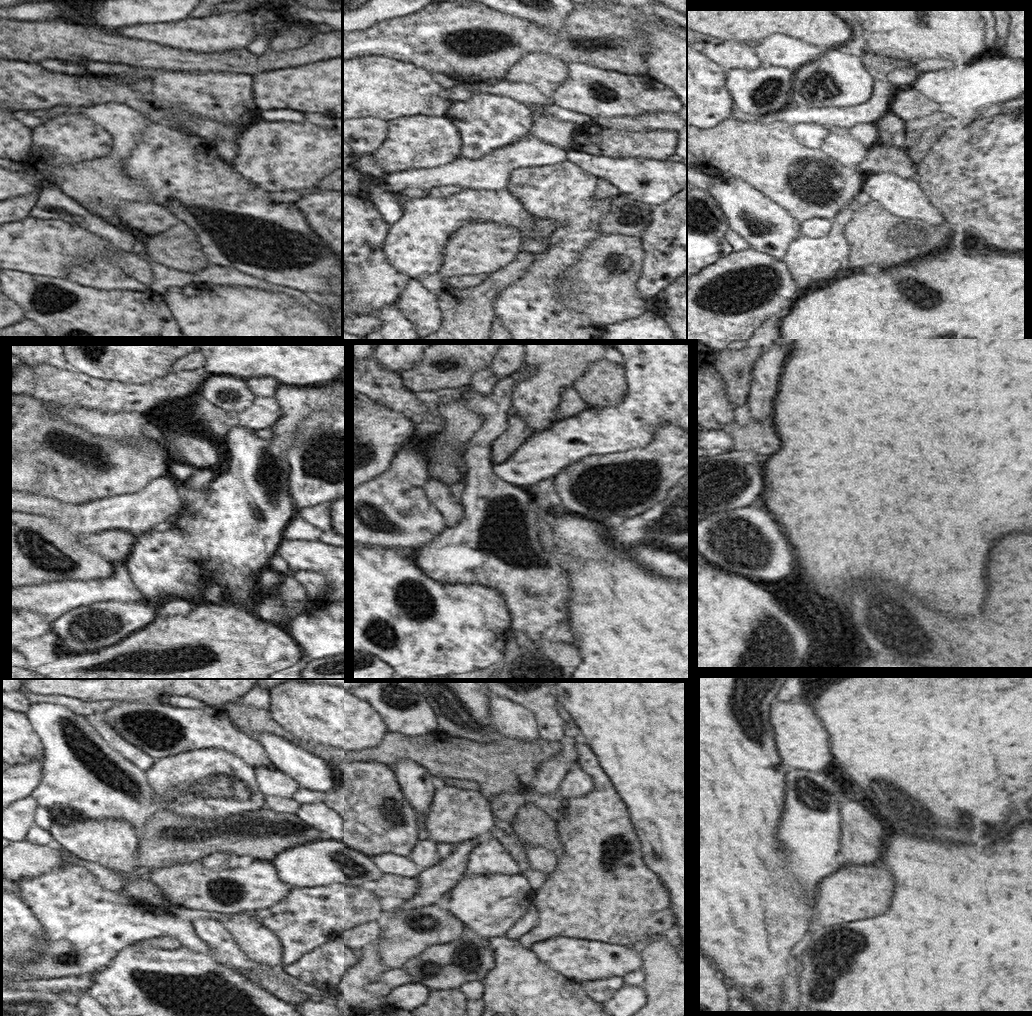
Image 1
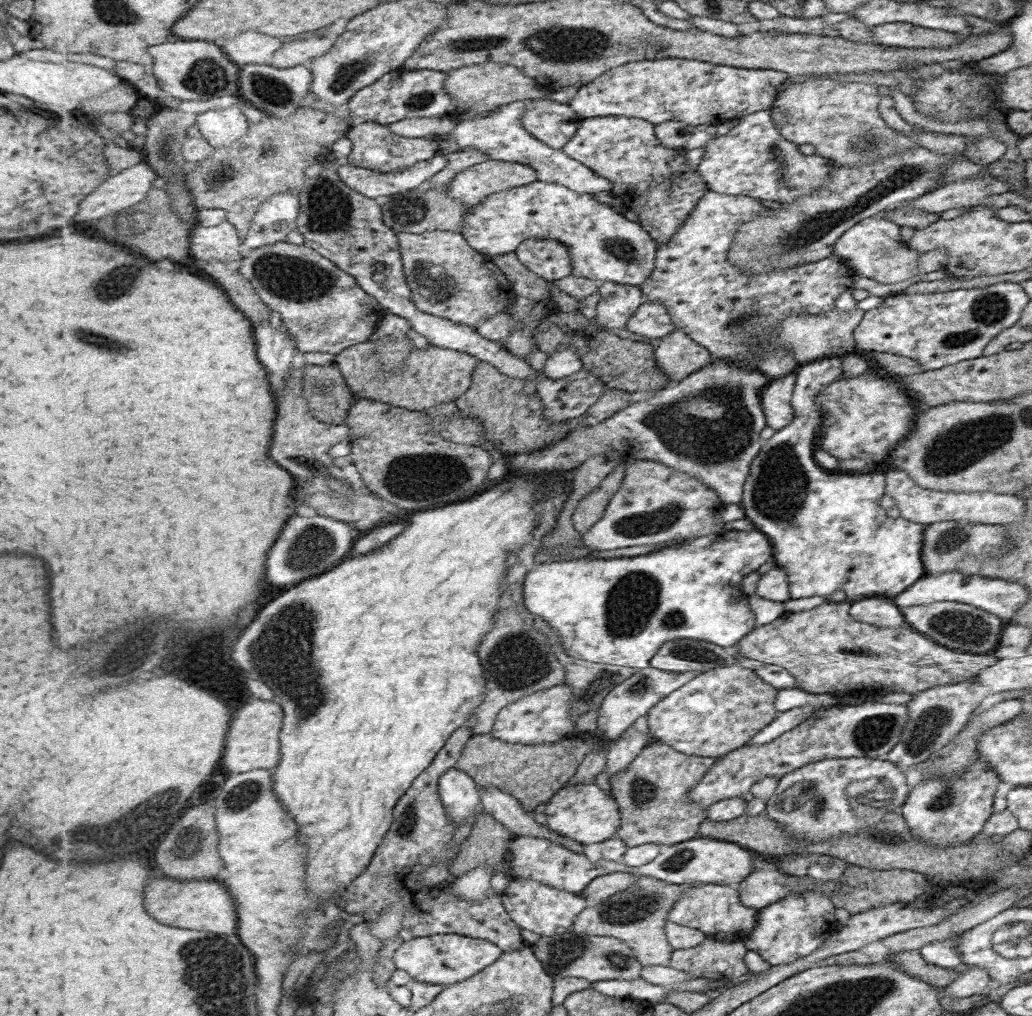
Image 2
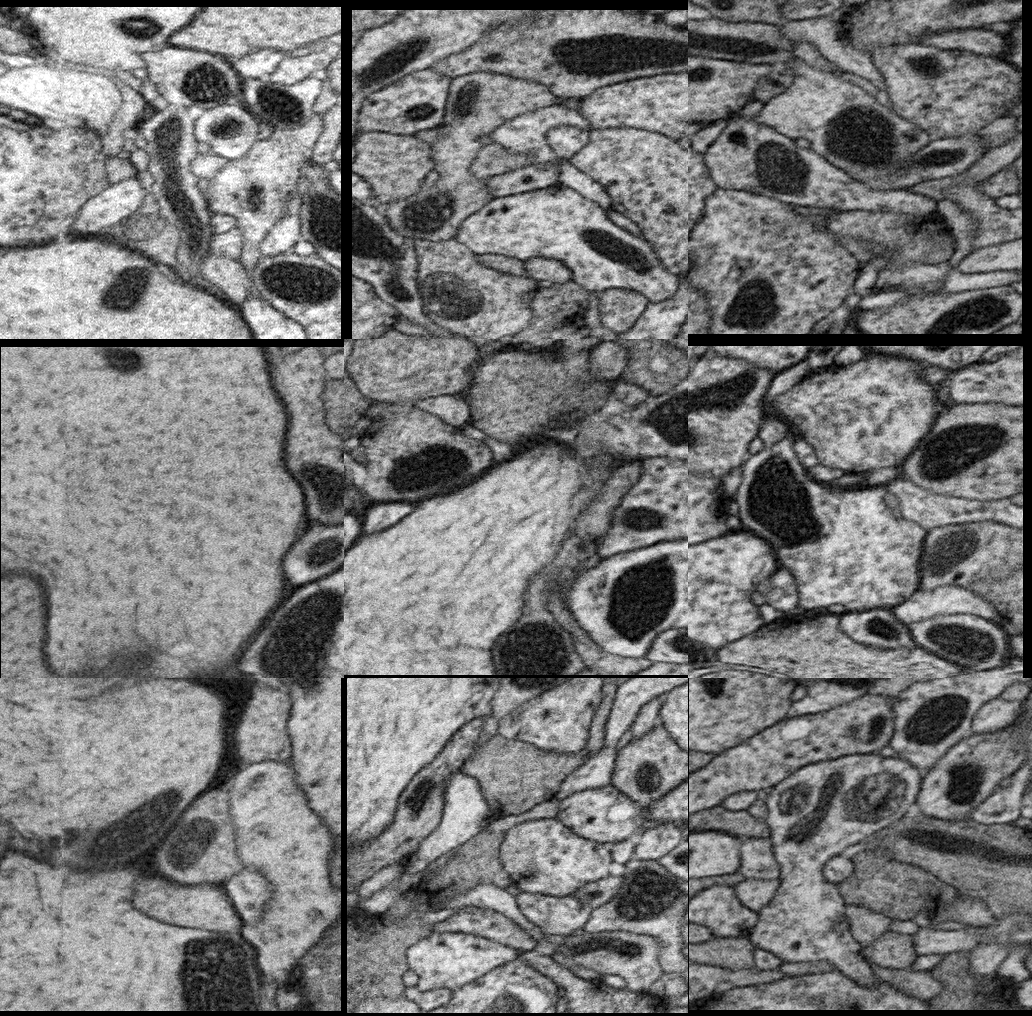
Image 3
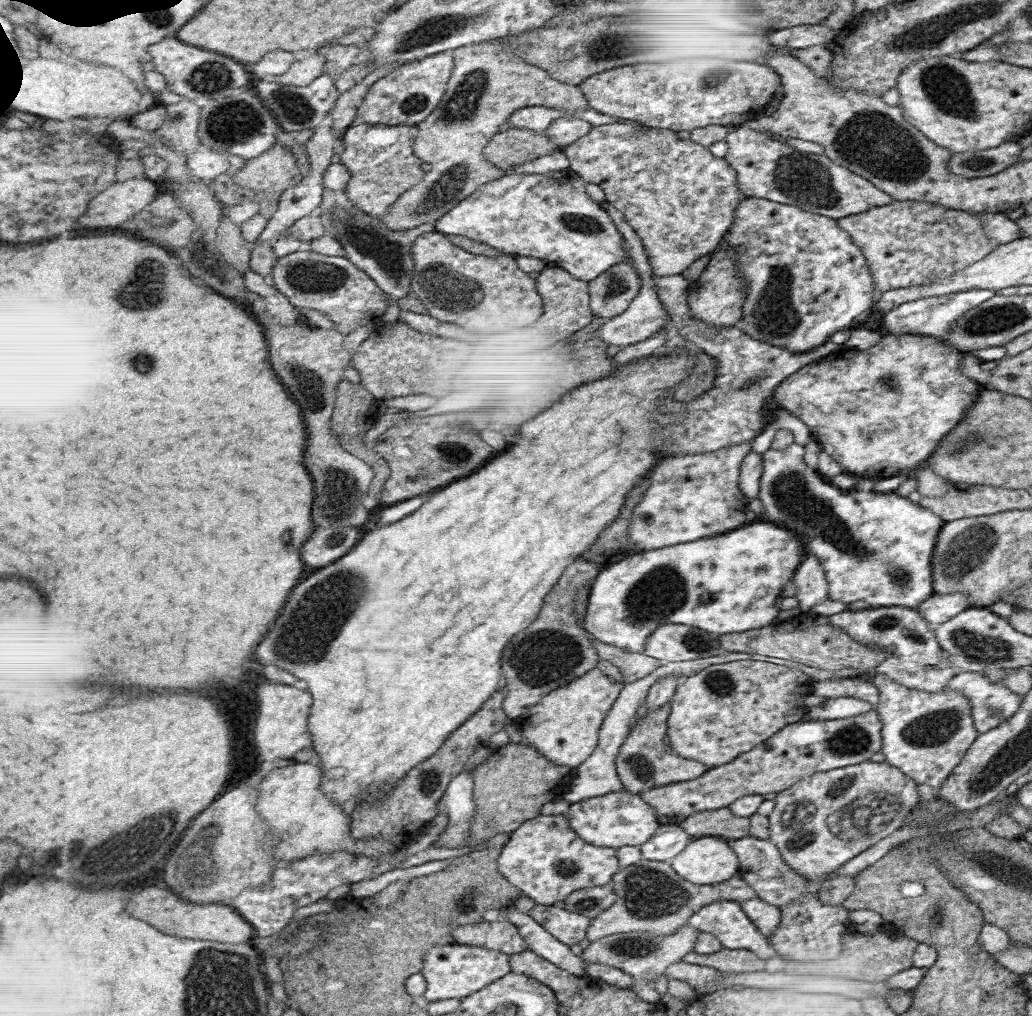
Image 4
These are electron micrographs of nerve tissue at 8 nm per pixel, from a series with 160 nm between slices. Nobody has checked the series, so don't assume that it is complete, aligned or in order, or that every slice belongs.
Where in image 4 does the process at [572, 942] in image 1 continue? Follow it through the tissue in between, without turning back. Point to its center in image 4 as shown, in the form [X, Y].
[455, 971]

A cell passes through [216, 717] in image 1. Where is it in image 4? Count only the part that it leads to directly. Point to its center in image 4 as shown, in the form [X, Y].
[807, 747]

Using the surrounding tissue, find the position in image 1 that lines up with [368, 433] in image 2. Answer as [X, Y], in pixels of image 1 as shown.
[673, 439]

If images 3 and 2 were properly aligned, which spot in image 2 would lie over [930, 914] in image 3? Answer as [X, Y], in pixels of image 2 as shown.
[930, 921]

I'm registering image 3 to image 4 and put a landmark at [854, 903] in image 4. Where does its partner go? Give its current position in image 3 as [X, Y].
[854, 896]

